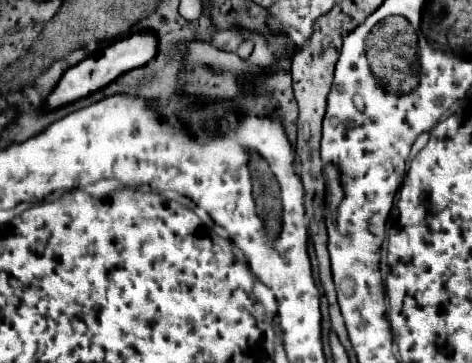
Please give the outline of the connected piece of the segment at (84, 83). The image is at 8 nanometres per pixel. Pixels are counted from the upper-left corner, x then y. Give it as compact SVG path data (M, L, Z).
M137 31L137 33L125 37L125 39L117 41L117 43L111 43L109 47L105 47L103 53L91 55L91 57L87 57L85 61L81 61L79 65L71 67L71 69L61 77L61 81L59 81L59 85L53 89L51 97L47 97L47 105L45 105L45 107L47 107L47 109L57 109L59 105L67 105L67 103L77 101L77 99L81 99L81 97L87 97L87 95L99 91L99 89L103 89L103 87L109 85L111 81L115 81L121 73L131 71L131 69L135 69L135 67L143 67L143 65L149 63L155 55L157 55L157 37L155 37L155 33L151 33L151 31L145 31L145 33Z

